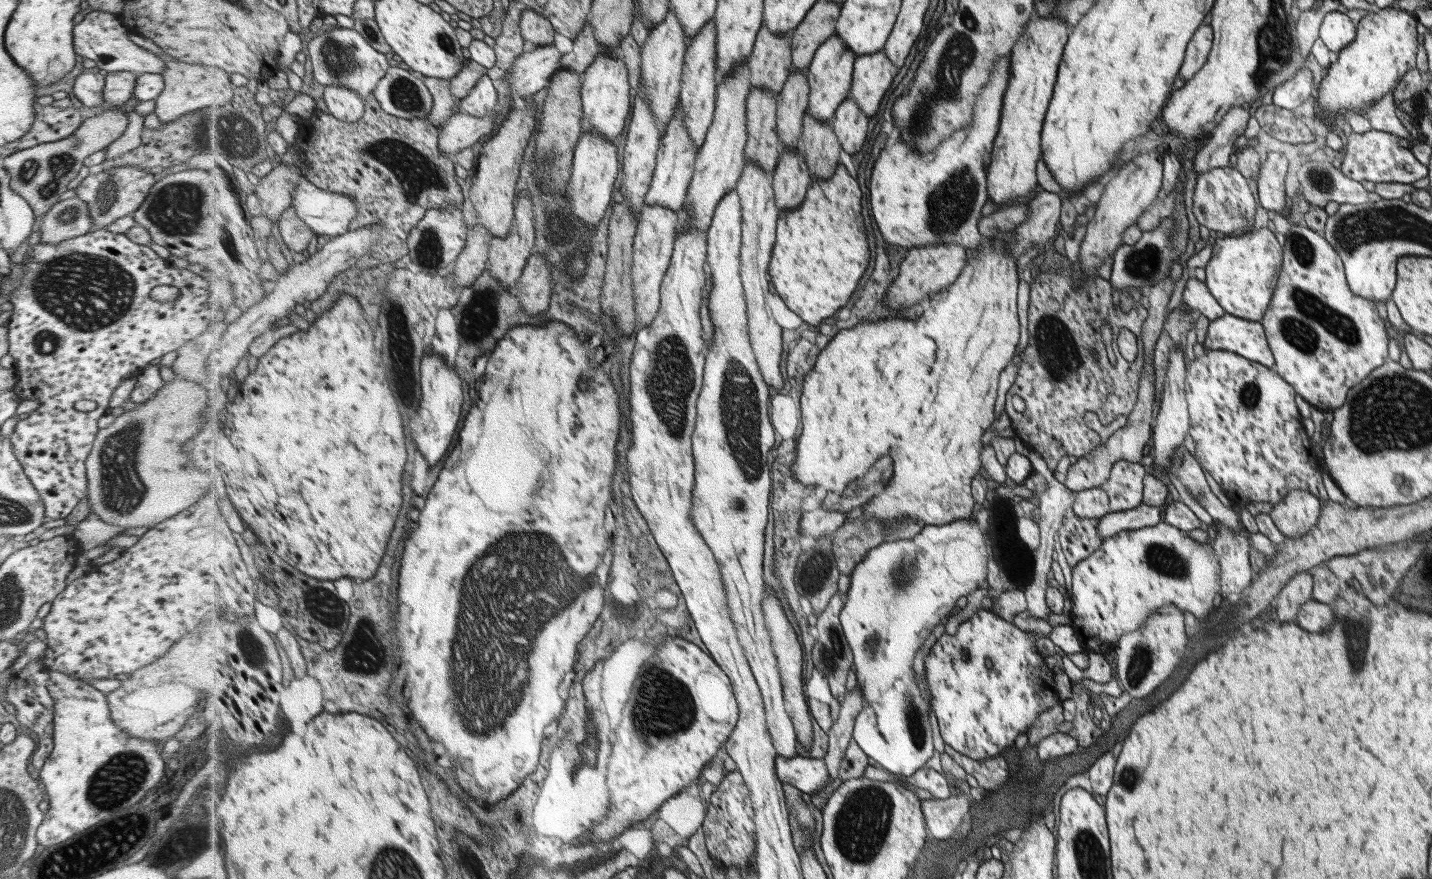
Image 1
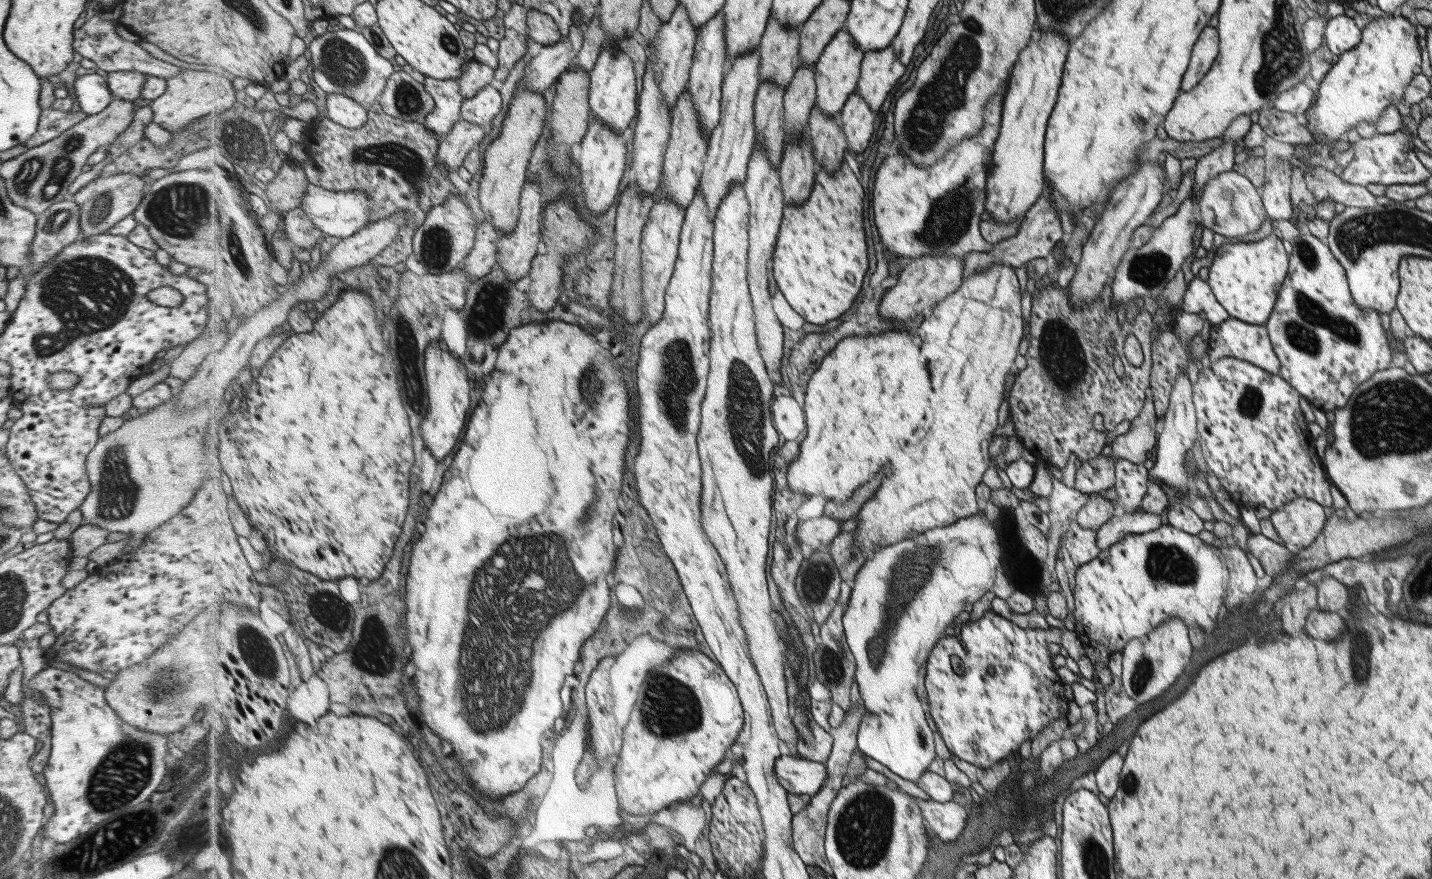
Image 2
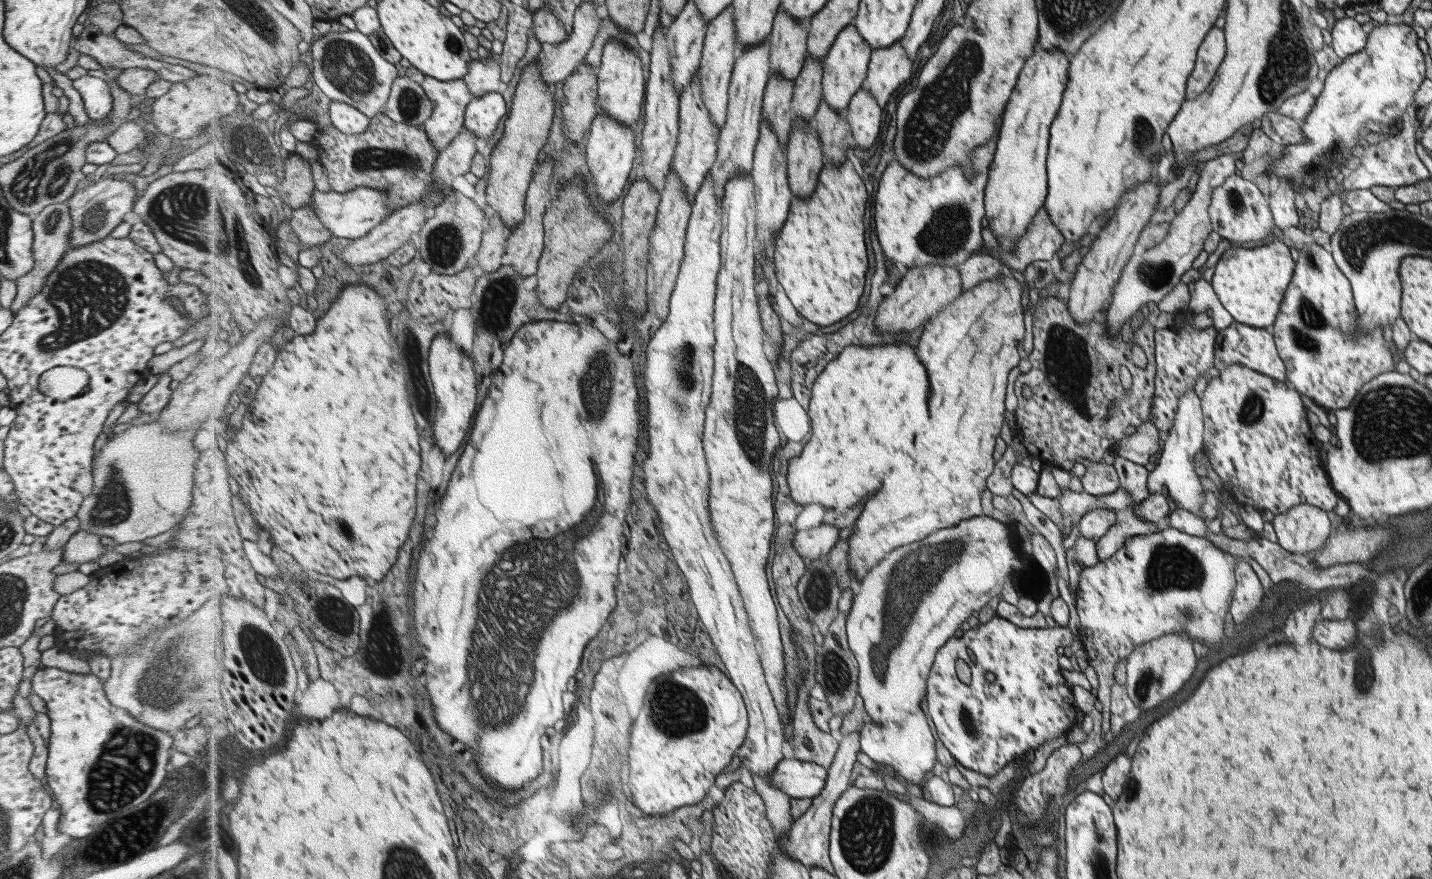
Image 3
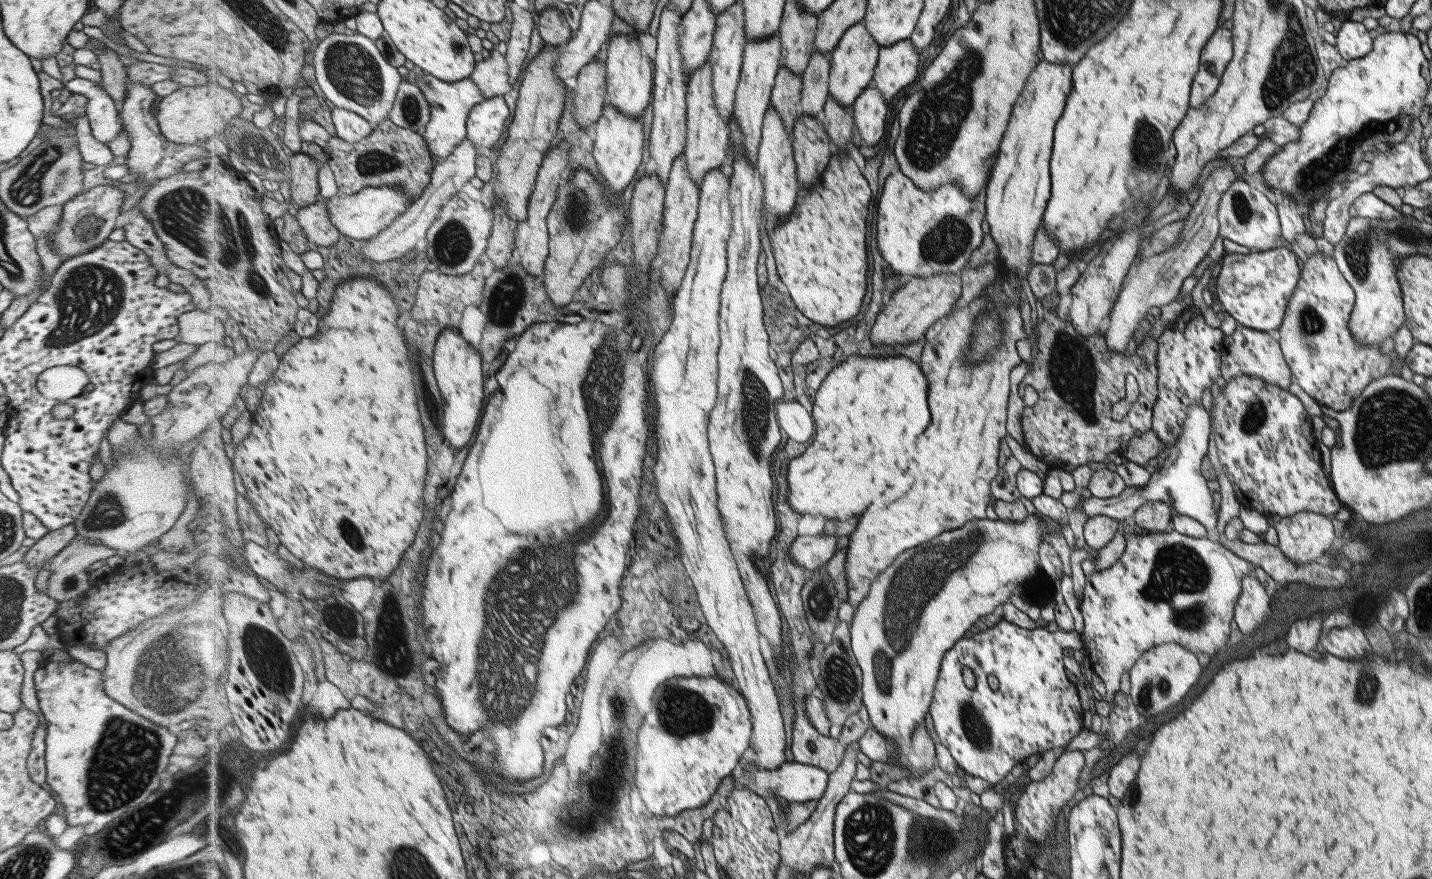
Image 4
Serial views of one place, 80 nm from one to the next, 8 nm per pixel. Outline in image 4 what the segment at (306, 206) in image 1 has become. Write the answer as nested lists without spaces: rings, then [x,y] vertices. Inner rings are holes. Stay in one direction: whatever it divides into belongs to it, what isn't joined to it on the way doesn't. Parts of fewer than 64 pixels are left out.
[[[369,186],[357,194],[345,195],[343,193],[331,198],[320,197],[320,201],[327,204],[327,212],[331,216],[331,222],[337,226],[343,235],[357,240],[370,240],[375,238],[380,232],[393,225],[395,219],[405,215],[411,204],[415,202],[413,198],[407,198],[401,188],[381,186]]]

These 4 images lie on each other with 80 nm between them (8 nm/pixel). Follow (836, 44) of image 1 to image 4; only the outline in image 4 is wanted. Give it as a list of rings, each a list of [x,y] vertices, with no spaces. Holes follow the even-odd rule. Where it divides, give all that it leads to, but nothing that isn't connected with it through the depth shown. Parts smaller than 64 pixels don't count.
[[[861,22],[852,26],[840,40],[840,44],[831,53],[832,67],[830,74],[830,94],[842,105],[851,108],[855,101],[864,93],[864,90],[873,82],[873,69],[878,59],[876,40],[869,32],[868,26]]]

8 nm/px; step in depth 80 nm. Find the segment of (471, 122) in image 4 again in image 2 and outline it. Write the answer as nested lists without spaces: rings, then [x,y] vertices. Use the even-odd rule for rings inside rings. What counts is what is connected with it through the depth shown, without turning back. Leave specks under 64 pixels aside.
[[[490,84],[479,91],[477,96],[465,99],[462,108],[462,118],[469,122],[485,125],[490,130],[490,122],[503,110],[503,98],[499,94],[498,84]]]

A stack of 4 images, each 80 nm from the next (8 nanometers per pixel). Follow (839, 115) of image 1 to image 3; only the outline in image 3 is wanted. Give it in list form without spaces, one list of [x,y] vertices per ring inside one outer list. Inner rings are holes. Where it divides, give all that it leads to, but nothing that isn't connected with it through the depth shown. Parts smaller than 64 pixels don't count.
[[[862,88],[852,98],[845,116],[854,130],[853,136],[858,146],[873,151],[873,142],[881,124],[881,106],[873,98],[873,93]]]

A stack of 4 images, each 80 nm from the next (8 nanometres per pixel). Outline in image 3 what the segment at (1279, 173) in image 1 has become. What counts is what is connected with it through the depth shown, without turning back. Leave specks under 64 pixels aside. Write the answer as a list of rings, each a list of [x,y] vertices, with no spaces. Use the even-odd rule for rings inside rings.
[[[1278,179],[1273,194],[1267,195],[1269,212],[1273,218],[1273,224],[1281,231],[1287,227],[1298,227],[1299,216],[1295,211],[1297,207],[1293,204],[1294,192],[1288,180]]]

